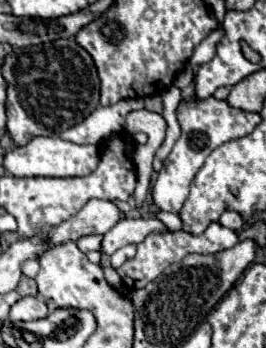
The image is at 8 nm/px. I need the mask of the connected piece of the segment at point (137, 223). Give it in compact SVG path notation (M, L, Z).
M124 218L112 230L102 236L100 252L112 256L118 248L126 244L140 244L150 232L164 232L166 226L160 220L146 220L146 218Z

